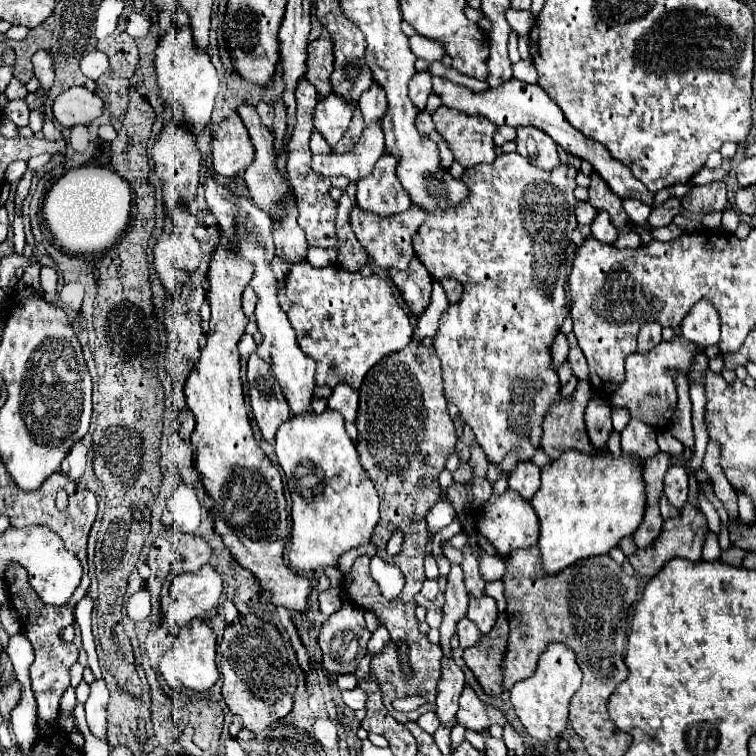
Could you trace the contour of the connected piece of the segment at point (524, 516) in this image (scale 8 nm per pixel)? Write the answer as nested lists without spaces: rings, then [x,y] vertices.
[[[507,489],[503,495],[491,495],[489,501],[477,509],[477,515],[479,515],[479,519],[475,517],[477,533],[481,533],[493,545],[497,555],[507,557],[511,551],[519,549],[519,547],[537,545],[537,535],[539,535],[537,515],[533,511],[531,503],[521,499],[521,495],[517,495],[517,491]]]

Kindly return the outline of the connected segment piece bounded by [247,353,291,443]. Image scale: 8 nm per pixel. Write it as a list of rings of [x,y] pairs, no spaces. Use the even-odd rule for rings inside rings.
[[[257,353],[249,357],[247,387],[253,417],[265,441],[273,443],[277,427],[291,417],[291,411],[275,375],[271,373],[271,367]]]

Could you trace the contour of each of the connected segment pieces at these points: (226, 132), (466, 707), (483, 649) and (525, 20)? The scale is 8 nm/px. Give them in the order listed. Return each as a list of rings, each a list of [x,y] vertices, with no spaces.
[[[237,113],[219,123],[219,129],[213,133],[211,139],[211,153],[213,169],[221,177],[235,177],[251,165],[255,149]]]
[[[469,685],[463,689],[463,693],[459,697],[457,721],[459,721],[459,725],[463,725],[465,729],[475,731],[475,733],[485,733],[491,725],[503,727],[507,723],[505,715],[499,709],[481,703]]]
[[[499,615],[497,625],[489,635],[481,637],[481,643],[463,651],[463,661],[477,677],[479,685],[489,697],[499,697],[503,689],[503,657],[507,651],[509,623],[505,615]]]
[[[509,9],[507,11],[507,21],[511,25],[511,30],[518,35],[528,35],[535,19],[533,19],[531,11],[515,11],[515,9]]]

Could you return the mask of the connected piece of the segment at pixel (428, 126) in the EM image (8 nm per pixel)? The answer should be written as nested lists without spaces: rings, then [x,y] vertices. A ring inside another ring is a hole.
[[[421,111],[421,113],[417,115],[417,119],[415,119],[415,127],[417,127],[417,131],[419,131],[421,135],[431,135],[431,133],[435,131],[435,127],[433,127],[433,119],[431,119],[431,115],[429,115],[427,111]]]

